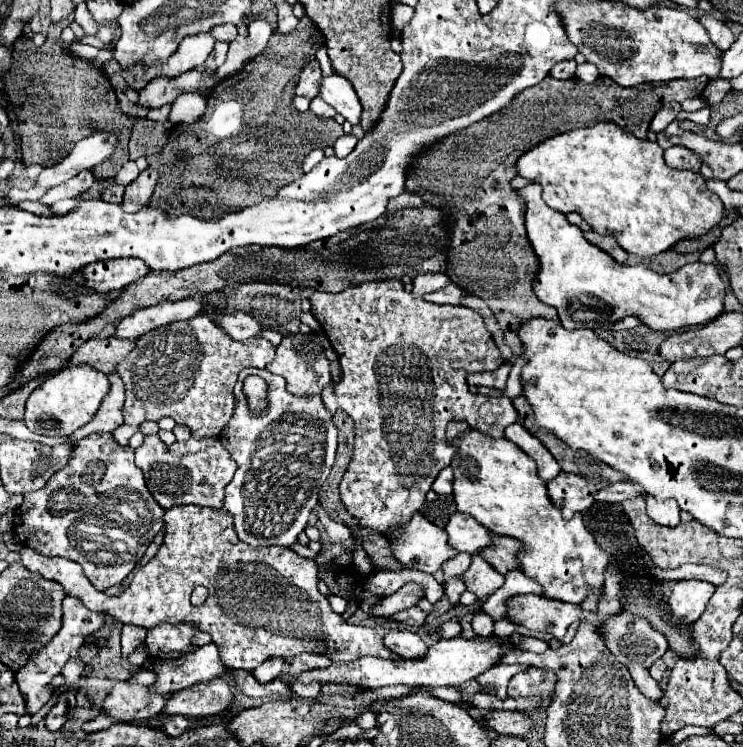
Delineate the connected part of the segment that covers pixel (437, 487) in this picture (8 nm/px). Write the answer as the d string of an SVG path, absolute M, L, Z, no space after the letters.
M446 467L438 473L434 485L432 485L432 491L436 495L450 495L452 493L452 483L454 483L454 477L452 477L452 467Z

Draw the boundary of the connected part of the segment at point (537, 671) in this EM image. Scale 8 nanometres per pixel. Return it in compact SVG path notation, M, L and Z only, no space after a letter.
M528 667L526 671L514 675L508 683L510 697L540 697L540 705L534 711L546 711L552 703L552 693L556 685L556 675L550 669Z

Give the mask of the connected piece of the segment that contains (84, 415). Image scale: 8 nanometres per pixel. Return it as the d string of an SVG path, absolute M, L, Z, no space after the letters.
M88 365L80 367L66 367L60 373L48 377L26 401L24 423L32 433L40 435L72 435L76 429L92 421L96 415L102 399L110 389L108 377L90 369Z

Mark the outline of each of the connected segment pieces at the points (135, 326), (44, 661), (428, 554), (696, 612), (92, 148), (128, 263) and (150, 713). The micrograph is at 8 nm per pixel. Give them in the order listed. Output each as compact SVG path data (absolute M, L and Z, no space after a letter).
M196 297L180 299L180 301L166 301L166 303L158 303L154 307L138 309L138 313L132 313L130 317L124 317L118 323L116 337L134 341L140 335L144 335L156 327L170 325L174 321L190 321L200 311L202 311L202 301Z
M66 595L62 609L64 609L64 617L62 617L62 629L60 629L60 633L54 635L54 639L38 655L34 655L28 661L26 669L18 671L18 675L16 675L16 683L20 687L20 693L22 693L24 701L26 701L28 715L34 715L52 697L52 679L54 679L54 675L58 675L60 669L64 667L64 663L72 657L72 653L76 653L82 647L84 637L96 633L104 625L104 615L102 613L92 613L76 597Z
M414 513L412 517L412 523L404 523L404 525L398 525L398 527L390 527L384 537L388 539L388 545L390 545L390 551L392 555L402 561L404 567L408 569L418 569L418 571L424 571L424 573L434 573L442 567L442 563L450 557L454 557L458 551L454 547L450 547L448 543L448 535L442 527L436 527L434 523L430 523L426 517L422 517L420 513Z
M698 579L678 581L670 595L670 607L680 621L694 623L706 609L708 599L714 593L714 585Z
M94 133L82 141L76 143L74 151L58 165L54 167L44 167L44 171L38 175L36 185L28 191L20 189L8 189L6 195L6 205L8 207L18 207L22 201L38 201L46 191L52 187L66 183L80 171L92 169L94 165L100 165L114 153L114 135L108 133Z
M126 259L126 261L98 261L98 265L86 265L82 269L84 285L98 293L110 293L116 289L124 289L130 283L144 277L150 269L142 265L142 261Z
M116 683L102 701L102 715L122 723L138 723L158 715L166 705L168 695L158 695L150 687Z

